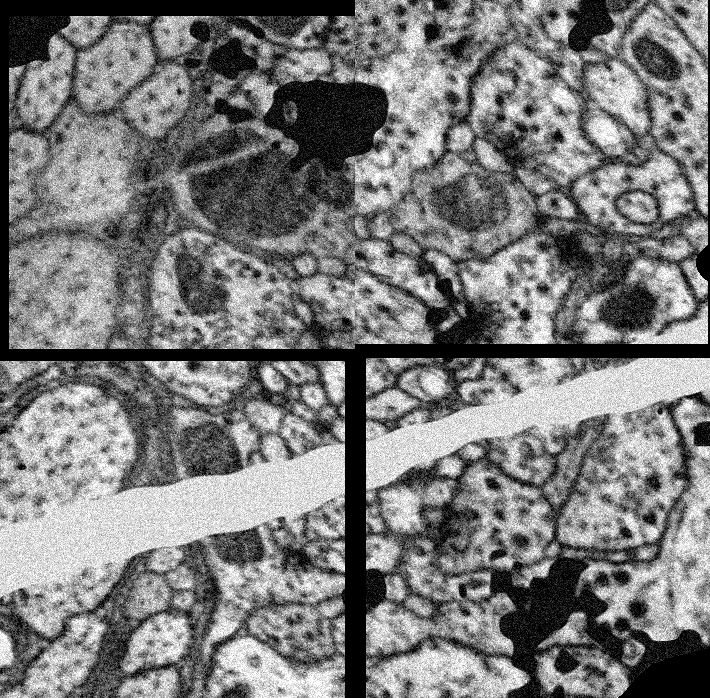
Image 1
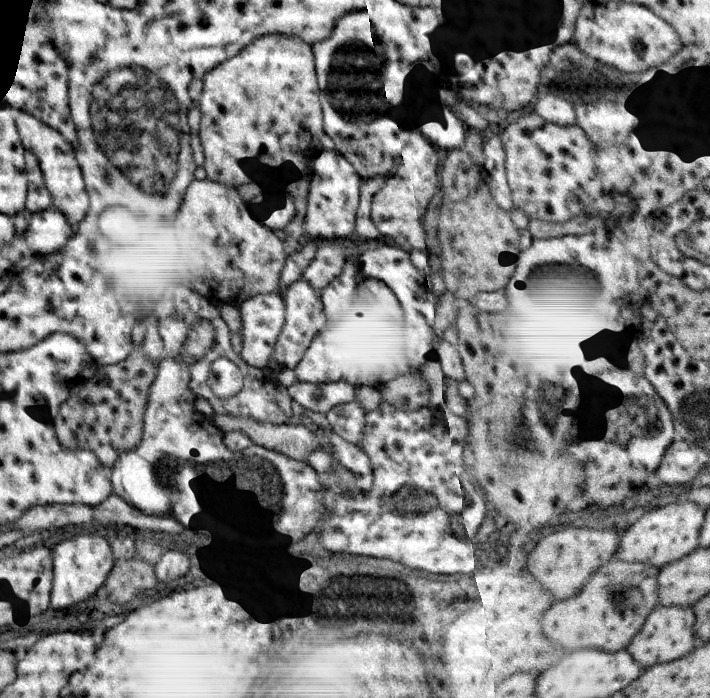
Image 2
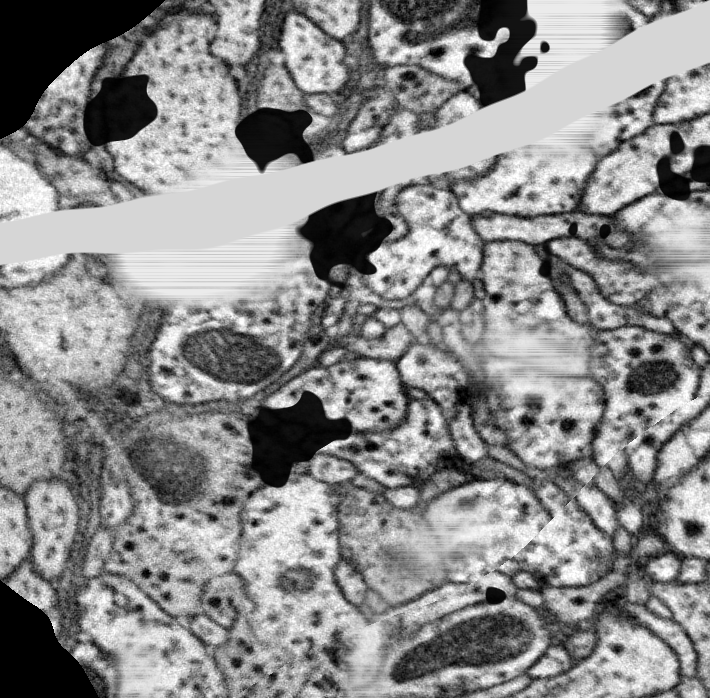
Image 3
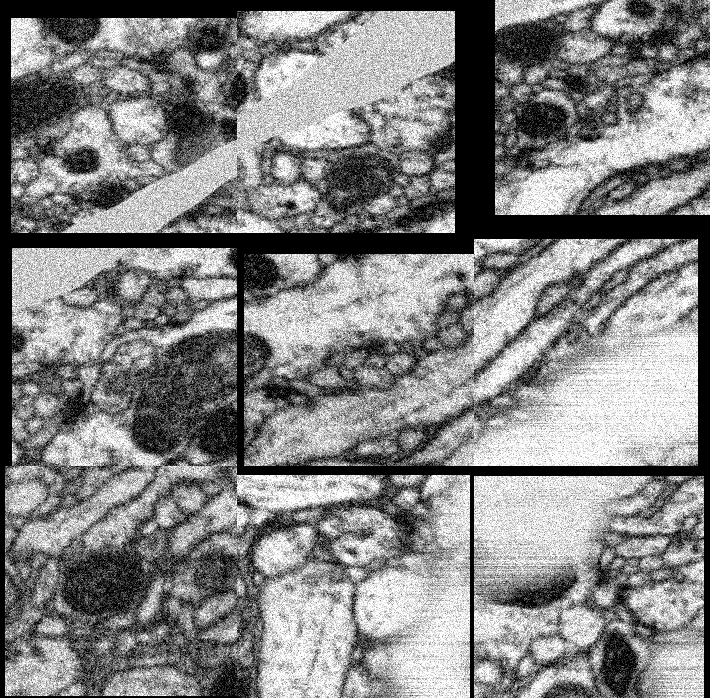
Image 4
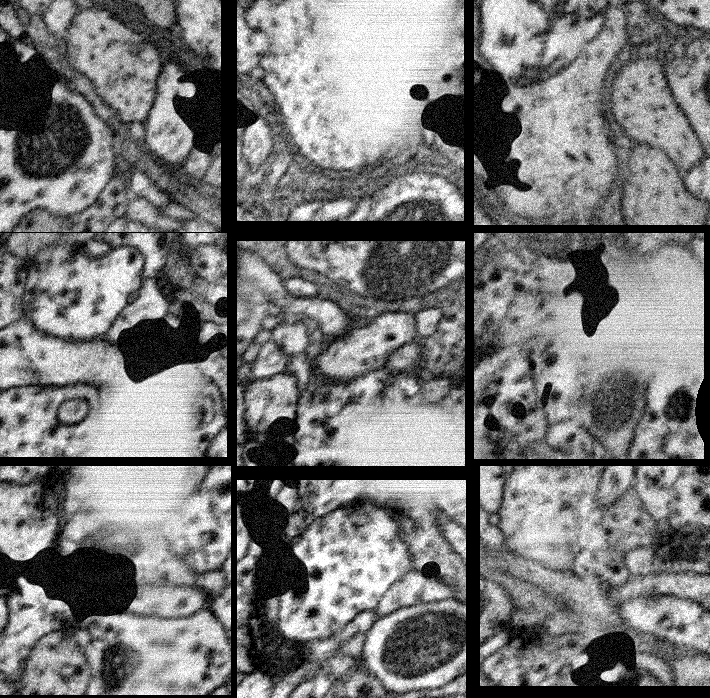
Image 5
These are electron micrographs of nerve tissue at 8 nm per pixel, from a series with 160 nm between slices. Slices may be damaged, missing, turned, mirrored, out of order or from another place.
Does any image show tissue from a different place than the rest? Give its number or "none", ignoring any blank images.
4

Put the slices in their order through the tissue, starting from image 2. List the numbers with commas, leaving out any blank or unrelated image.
2, 1, 3, 5

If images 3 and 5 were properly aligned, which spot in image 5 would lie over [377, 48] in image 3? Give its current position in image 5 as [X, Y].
[120, 144]

